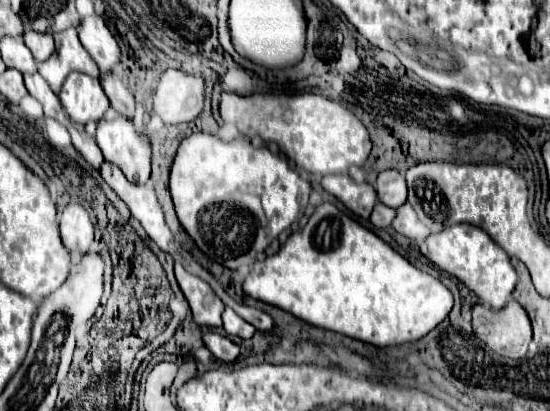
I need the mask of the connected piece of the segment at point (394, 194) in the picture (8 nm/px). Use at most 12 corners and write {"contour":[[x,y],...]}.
{"contour":[[389,169],[377,177],[379,201],[401,207],[407,201],[403,173]]}

